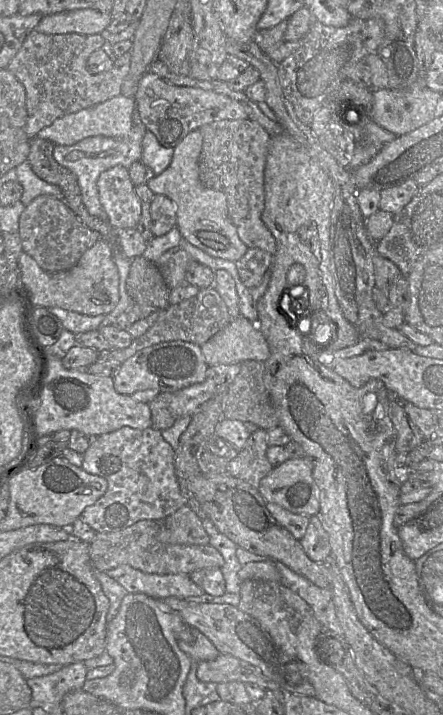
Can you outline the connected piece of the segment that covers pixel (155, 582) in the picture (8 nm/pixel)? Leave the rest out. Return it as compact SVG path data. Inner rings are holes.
M120 565L105 573L122 585L128 593L144 593L158 600L168 597L184 599L205 593L191 580L189 574L185 573L150 574L129 565Z

